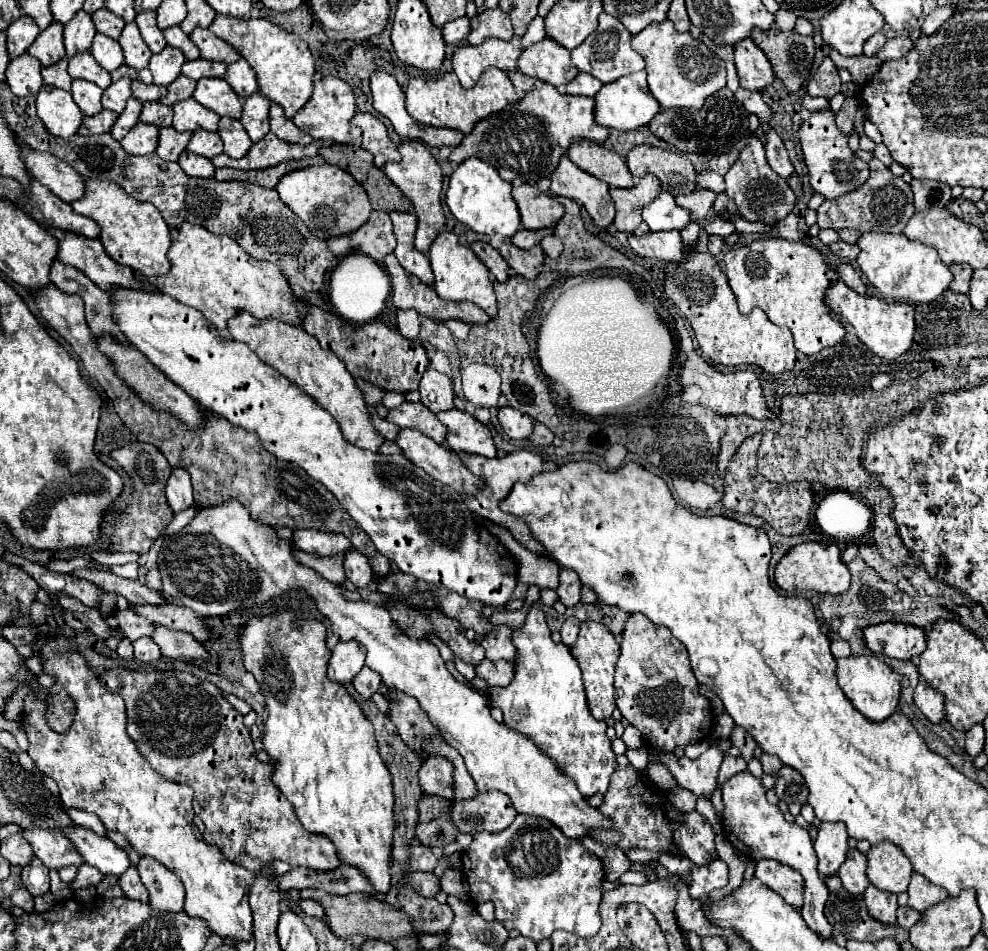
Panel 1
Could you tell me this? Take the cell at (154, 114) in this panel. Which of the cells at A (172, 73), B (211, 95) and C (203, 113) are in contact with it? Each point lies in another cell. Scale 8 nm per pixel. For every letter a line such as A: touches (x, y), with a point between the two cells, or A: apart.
A: apart
B: apart
C: touches (172, 116)

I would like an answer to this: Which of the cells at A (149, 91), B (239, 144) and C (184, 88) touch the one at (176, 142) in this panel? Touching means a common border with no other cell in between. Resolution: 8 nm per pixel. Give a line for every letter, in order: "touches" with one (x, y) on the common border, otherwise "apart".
A: apart
B: apart
C: apart

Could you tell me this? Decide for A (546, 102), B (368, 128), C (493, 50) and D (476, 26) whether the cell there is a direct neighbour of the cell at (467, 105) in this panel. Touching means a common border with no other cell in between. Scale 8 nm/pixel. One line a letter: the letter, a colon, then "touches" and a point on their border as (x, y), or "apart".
A: touches (491, 114)
B: apart
C: touches (479, 76)
D: apart

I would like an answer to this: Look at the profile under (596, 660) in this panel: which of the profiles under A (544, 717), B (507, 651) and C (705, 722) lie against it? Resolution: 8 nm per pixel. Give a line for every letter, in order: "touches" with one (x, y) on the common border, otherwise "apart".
A: touches (583, 686)
B: apart
C: touches (614, 676)

